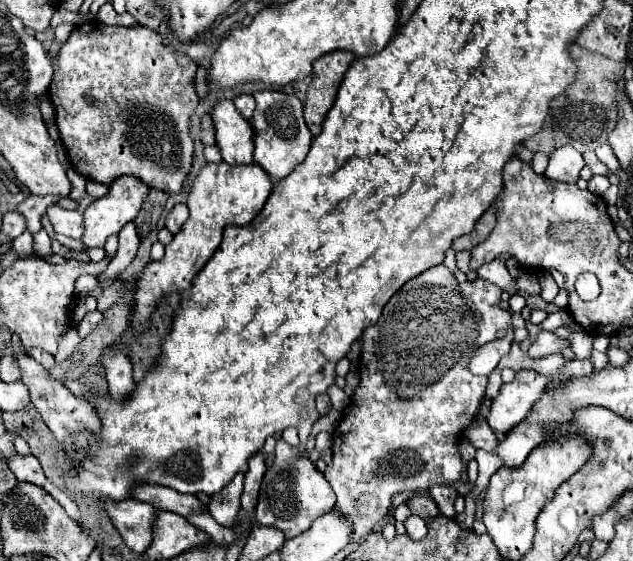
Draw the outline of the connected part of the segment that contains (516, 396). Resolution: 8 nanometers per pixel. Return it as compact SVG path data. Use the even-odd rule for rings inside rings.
M524 371L516 375L518 377L512 383L502 385L500 393L492 401L486 421L494 431L510 431L516 427L548 385L548 379L536 371Z

